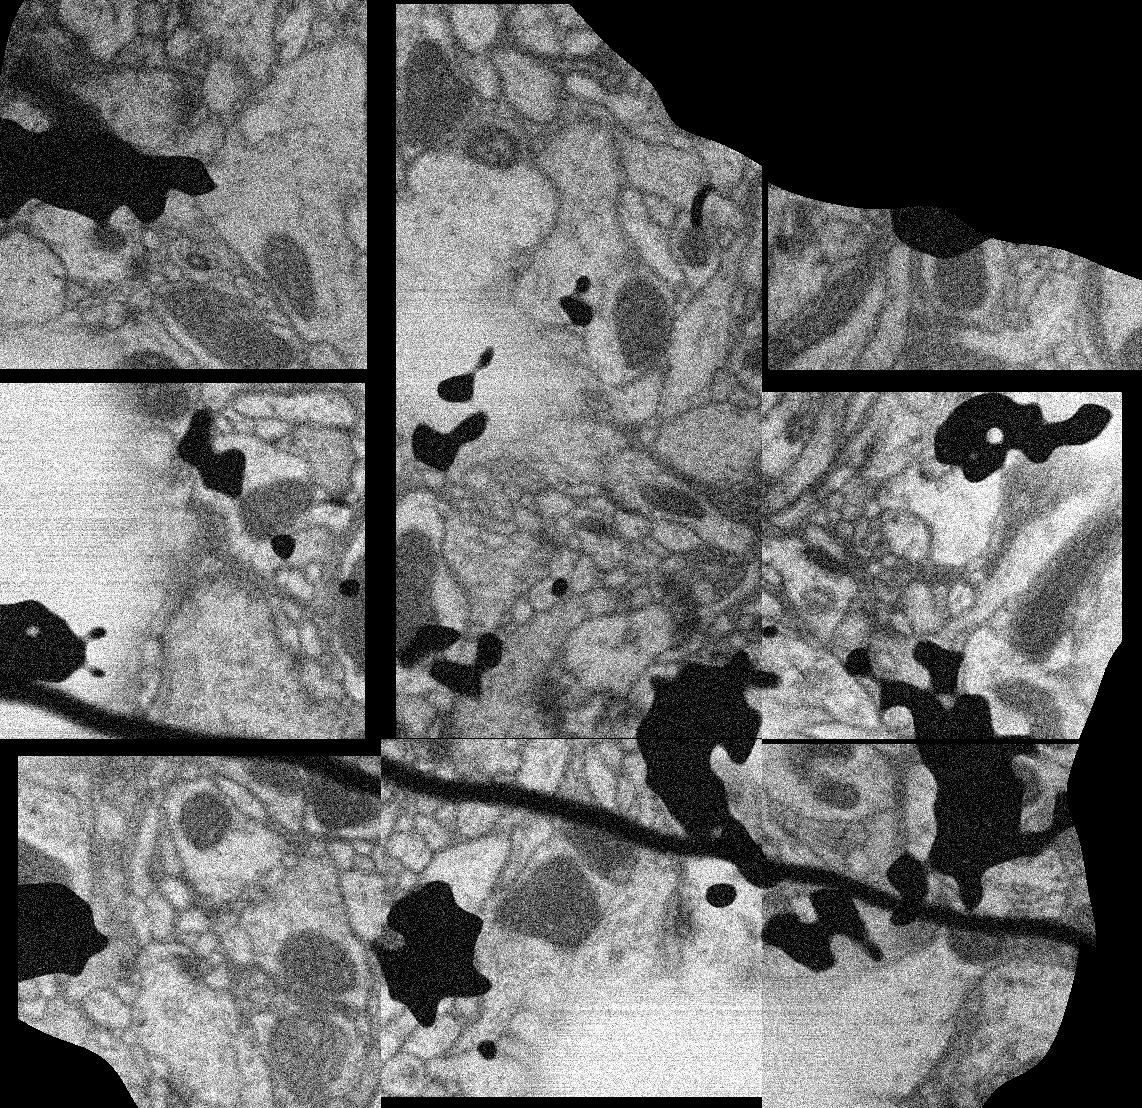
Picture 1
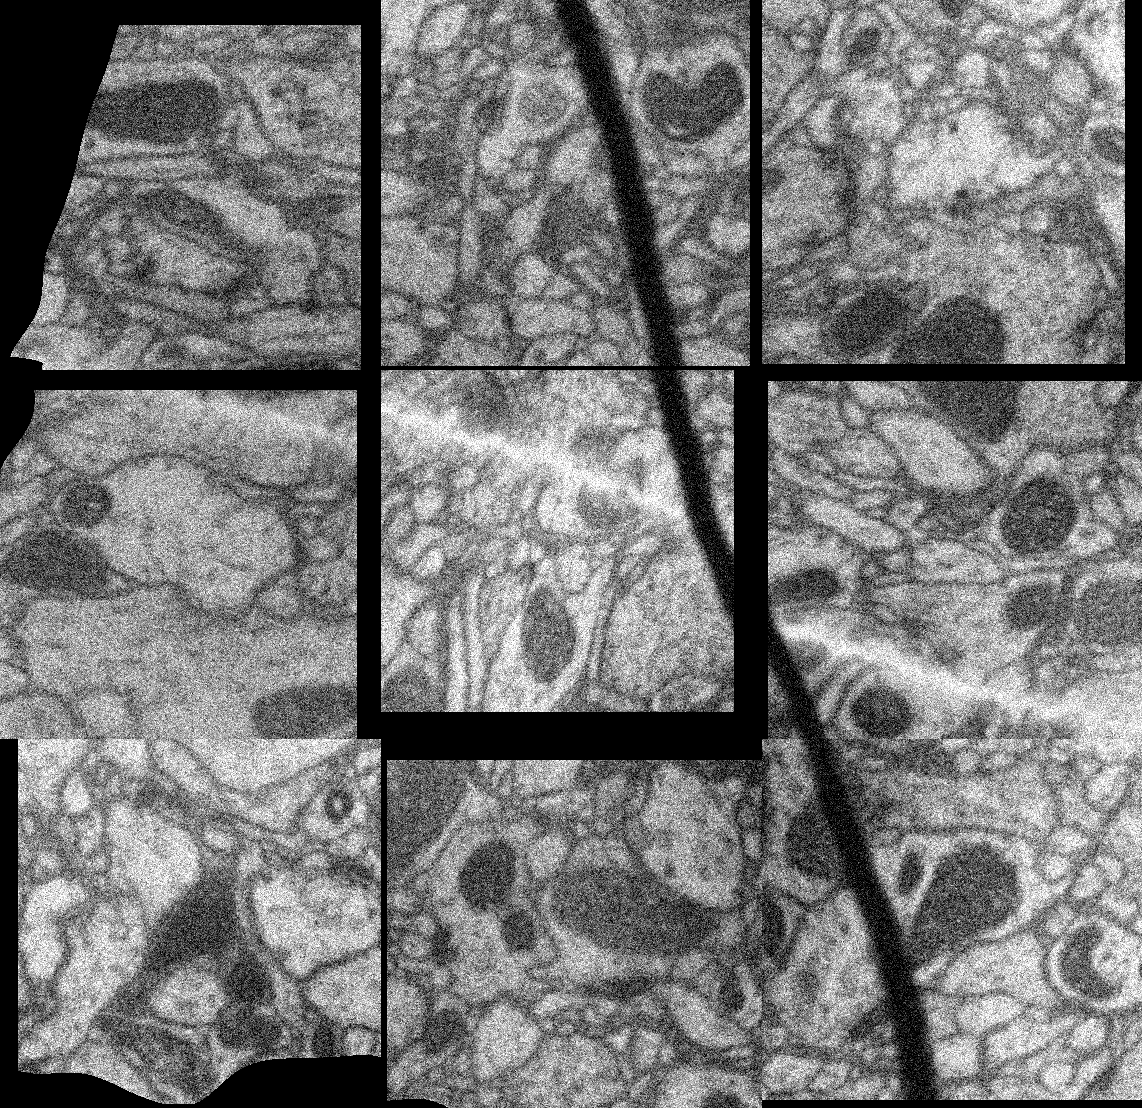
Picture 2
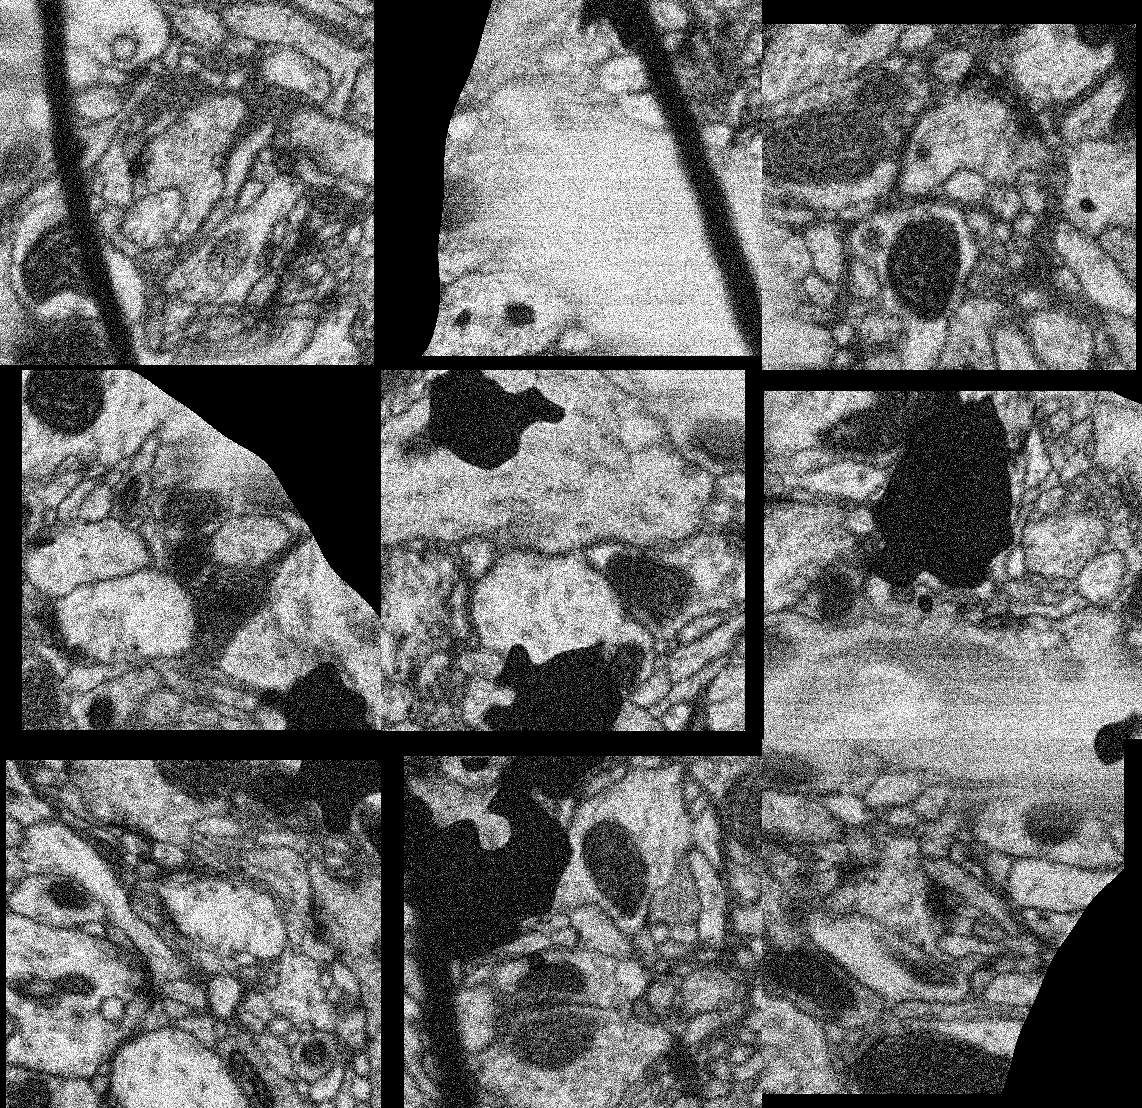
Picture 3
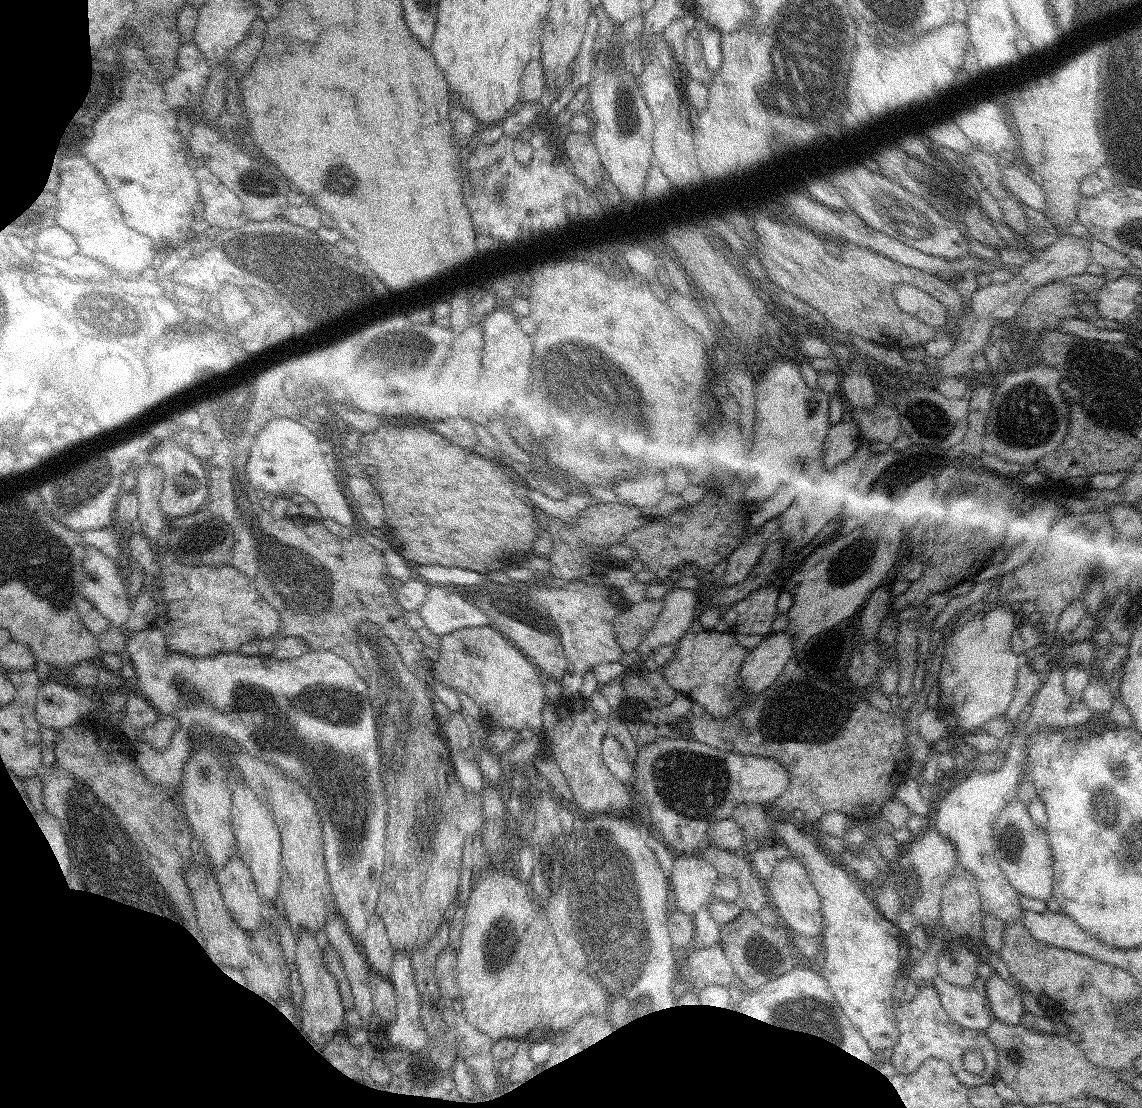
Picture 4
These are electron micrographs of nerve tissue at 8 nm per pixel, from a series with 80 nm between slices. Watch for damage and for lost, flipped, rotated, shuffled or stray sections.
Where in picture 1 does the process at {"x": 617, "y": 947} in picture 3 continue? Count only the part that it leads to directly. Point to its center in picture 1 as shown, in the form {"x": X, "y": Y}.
{"x": 303, "y": 548}

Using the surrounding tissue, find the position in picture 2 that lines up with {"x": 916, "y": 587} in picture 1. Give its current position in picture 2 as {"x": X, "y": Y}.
{"x": 495, "y": 7}

